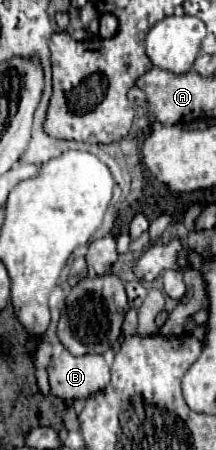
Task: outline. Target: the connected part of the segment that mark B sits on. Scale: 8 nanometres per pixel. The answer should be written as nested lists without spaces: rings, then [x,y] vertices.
[[[63,350],[59,356],[51,356],[47,374],[51,392],[63,400],[87,398],[109,384],[109,366],[101,354],[73,356]]]

